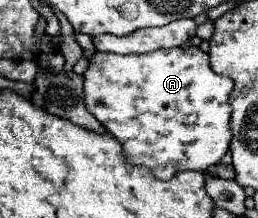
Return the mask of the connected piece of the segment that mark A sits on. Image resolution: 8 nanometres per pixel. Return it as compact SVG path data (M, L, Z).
M174 47L174 49L160 49L160 51L152 51L152 53L144 53L144 55L118 55L118 53L104 53L104 51L96 51L90 59L90 65L84 73L84 99L86 99L86 107L88 111L108 129L108 133L112 137L116 137L120 141L120 145L124 147L126 159L130 163L136 165L148 165L148 169L152 169L152 173L158 179L170 179L172 175L176 175L178 171L202 171L206 173L208 167L220 163L220 159L226 155L230 141L232 141L232 133L230 133L230 103L228 103L228 95L232 91L232 79L226 75L218 75L212 71L210 67L210 57L208 53L204 53L200 47Z

